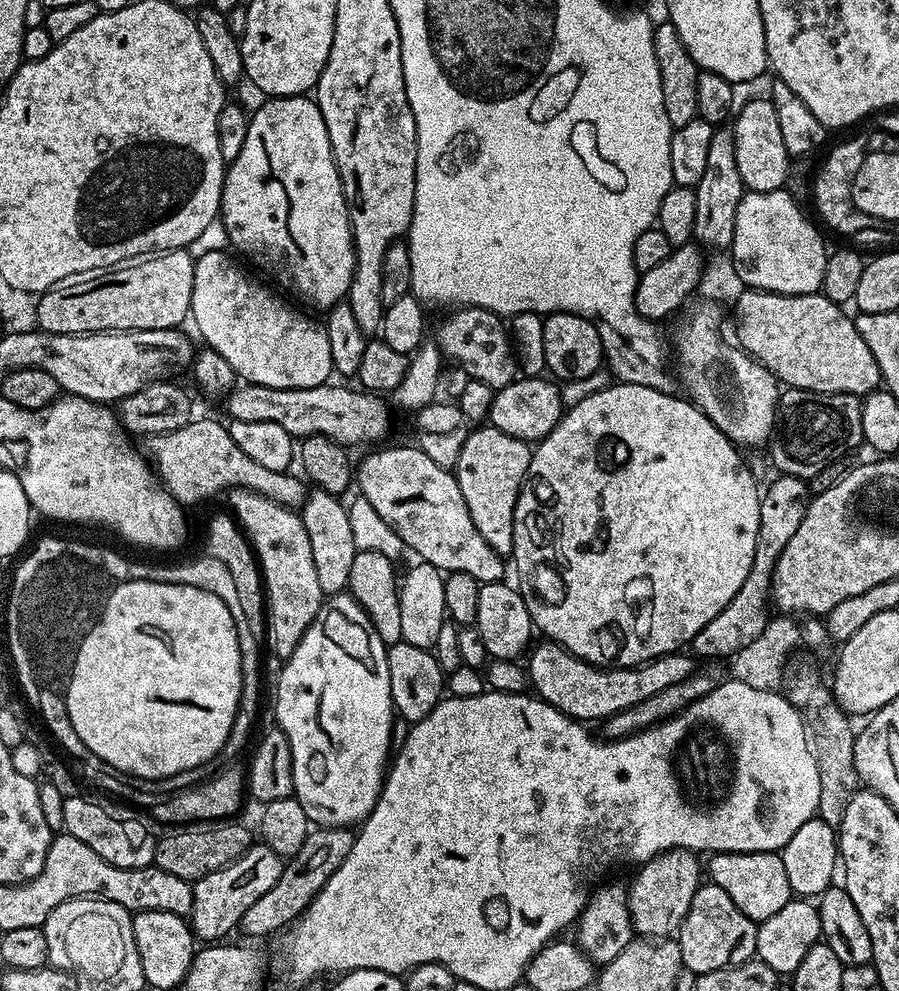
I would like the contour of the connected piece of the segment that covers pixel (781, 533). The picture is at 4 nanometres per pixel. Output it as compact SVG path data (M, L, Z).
M783 474L777 475L775 478L777 480L769 488L765 487L763 489L760 498L758 542L754 546L754 562L752 563L750 574L746 574L746 582L742 582L742 590L738 590L738 594L734 594L734 598L730 598L730 606L726 606L726 610L722 610L722 614L718 614L718 618L713 618L711 622L706 622L706 626L702 626L702 630L698 630L698 634L694 634L690 645L690 652L693 657L701 658L700 656L705 656L705 661L708 662L724 662L724 659L727 661L729 658L736 656L744 646L754 642L767 628L770 619L768 604L770 608L772 575L776 569L778 558L782 558L782 550L786 550L790 538L794 538L798 525L802 523L802 518L806 518L806 510L810 499L809 481L807 479Z

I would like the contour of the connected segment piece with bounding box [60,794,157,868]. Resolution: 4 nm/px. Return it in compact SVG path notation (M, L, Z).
M83 794L63 797L61 804L64 804L60 808L60 820L64 823L63 831L69 836L78 838L78 842L90 846L90 850L94 850L94 854L98 854L98 858L106 858L106 862L110 862L119 868L147 868L155 861L157 837L152 836L151 830L142 821L123 820L122 817L107 812L102 805L87 800Z

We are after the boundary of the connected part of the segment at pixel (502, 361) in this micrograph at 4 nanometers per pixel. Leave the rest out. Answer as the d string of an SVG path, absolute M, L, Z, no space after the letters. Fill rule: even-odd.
M460 308L453 312L456 313L449 320L441 322L434 337L434 343L441 353L447 359L449 356L465 372L465 377L486 382L486 386L494 390L505 388L511 380L517 379L516 364L512 361L514 344L505 321L481 308Z

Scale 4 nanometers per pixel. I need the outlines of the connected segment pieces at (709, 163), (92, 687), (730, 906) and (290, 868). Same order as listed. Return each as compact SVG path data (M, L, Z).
M720 126L713 131L710 138L710 155L706 158L706 170L702 174L702 182L696 184L695 190L695 239L705 249L727 249L734 238L734 222L738 218L738 206L746 191L742 176L738 174L738 160L734 158L734 138L727 127Z
M139 580L130 582L128 588L120 588L120 592L112 596L112 604L108 604L108 612L104 612L104 624L88 636L88 644L84 644L84 652L80 652L80 664L76 664L76 684L72 684L72 700L68 700L68 708L72 708L72 724L76 724L76 732L80 732L82 742L104 765L128 776L157 781L202 766L223 750L234 726L241 694L242 658L234 618L230 618L226 602L222 602L218 594L210 594L210 590L198 590L198 586L164 588L164 584L156 584L153 580Z
M711 882L701 883L694 894L694 902L690 902L686 918L680 923L678 943L684 968L692 974L699 974L745 964L756 955L757 927L756 922L738 910L721 886Z
M317 827L309 831L306 842L302 842L302 850L294 854L285 863L282 874L246 914L242 914L238 928L248 936L272 936L276 931L287 929L310 906L310 902L330 882L330 874L342 866L346 854L356 841L356 832L351 827L346 828L322 828Z

